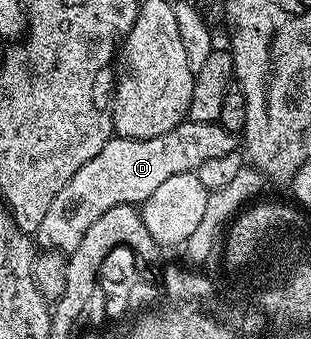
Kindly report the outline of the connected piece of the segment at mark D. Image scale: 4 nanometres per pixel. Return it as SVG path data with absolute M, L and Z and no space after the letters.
M186 119L178 127L166 131L166 135L154 135L154 139L134 139L133 137L113 136L86 163L74 171L74 179L58 191L54 203L46 210L46 216L37 227L34 237L48 251L59 251L65 255L73 253L82 243L82 235L94 224L98 215L106 215L110 207L143 203L154 194L159 186L172 175L195 171L206 159L217 155L237 152L237 134L226 131L220 124L194 122Z

